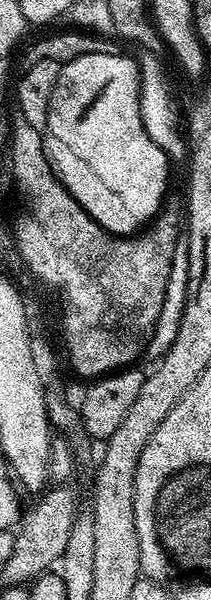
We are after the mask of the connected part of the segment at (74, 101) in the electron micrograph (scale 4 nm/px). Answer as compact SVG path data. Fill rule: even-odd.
M104 49L91 51L87 55L74 54L72 58L69 64L66 62L61 68L52 102L57 107L65 107L69 103L70 109L77 111L81 120L78 123L53 121L48 124L47 131L59 137L68 147L75 149L75 153L102 178L108 188L117 187L117 191L125 195L125 203L129 203L129 207L133 207L137 215L147 215L153 219L167 198L165 182L169 179L171 159L148 136L147 129L144 128L141 116L141 73L137 59L128 59L125 55L108 55Z

